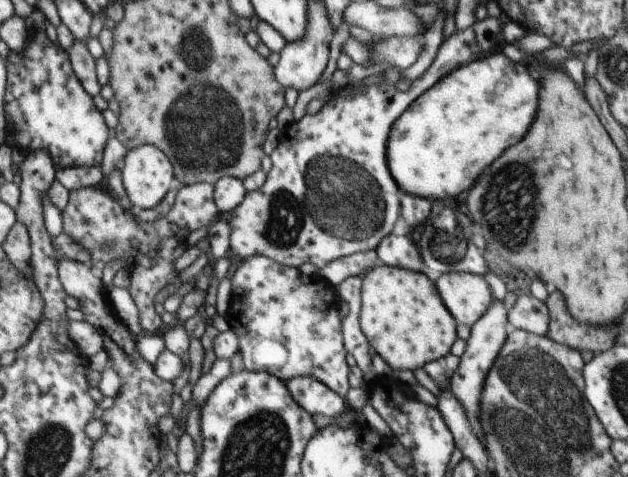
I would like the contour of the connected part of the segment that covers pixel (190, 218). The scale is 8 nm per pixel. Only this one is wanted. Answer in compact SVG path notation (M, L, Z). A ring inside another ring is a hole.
M205 182L184 185L176 193L168 215L156 221L137 222L135 214L122 207L117 196L104 184L70 191L68 205L61 211L63 232L88 250L95 272L99 273L113 258L124 261L124 269L131 273L128 291L138 308L144 334L149 335L157 334L162 323L160 308L154 302L156 295L178 277L171 265L175 261L174 249L192 231L211 225L219 213L214 203L214 186Z

